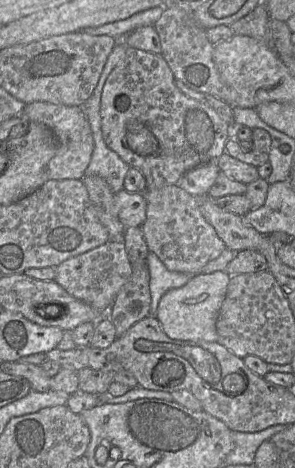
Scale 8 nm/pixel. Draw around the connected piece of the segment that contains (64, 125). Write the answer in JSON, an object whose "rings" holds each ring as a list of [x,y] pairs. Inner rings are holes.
{"rings":[[[45,101],[27,103],[21,116],[47,126],[57,142],[57,152],[47,165],[49,180],[82,179],[94,148],[92,131],[87,116],[80,106],[58,105]]]}

